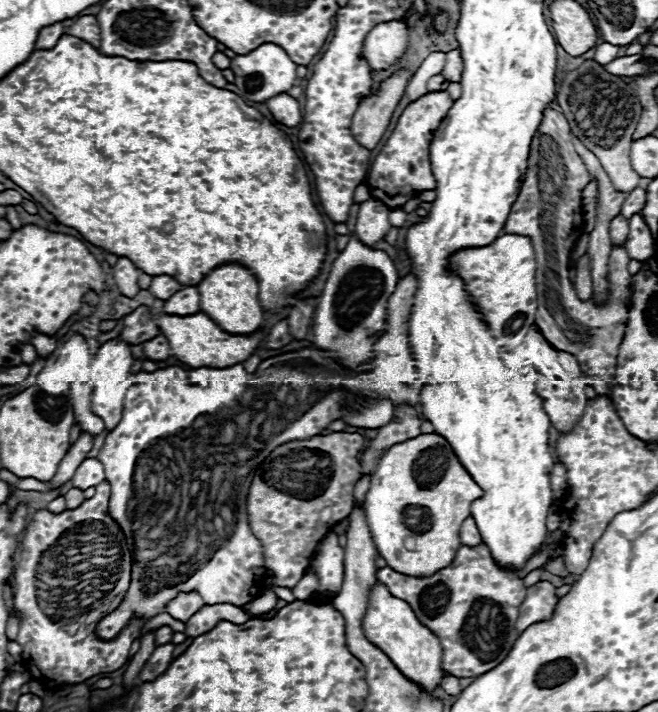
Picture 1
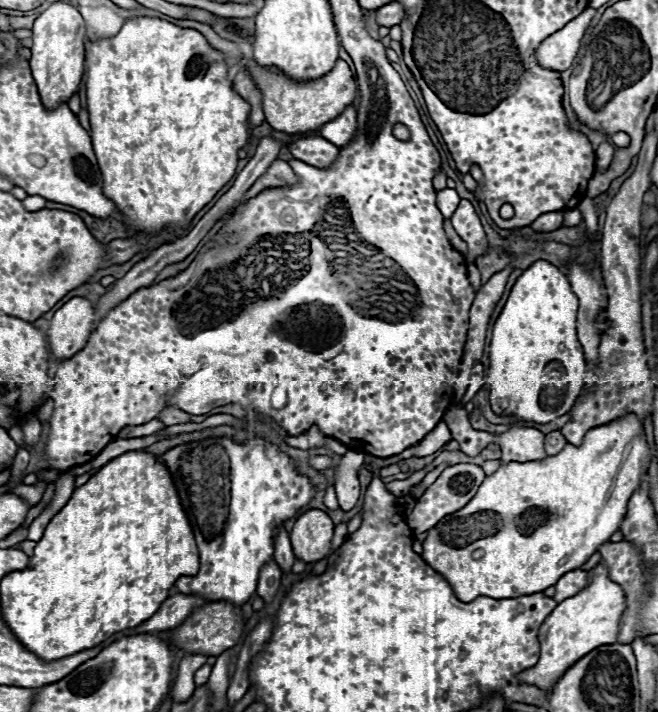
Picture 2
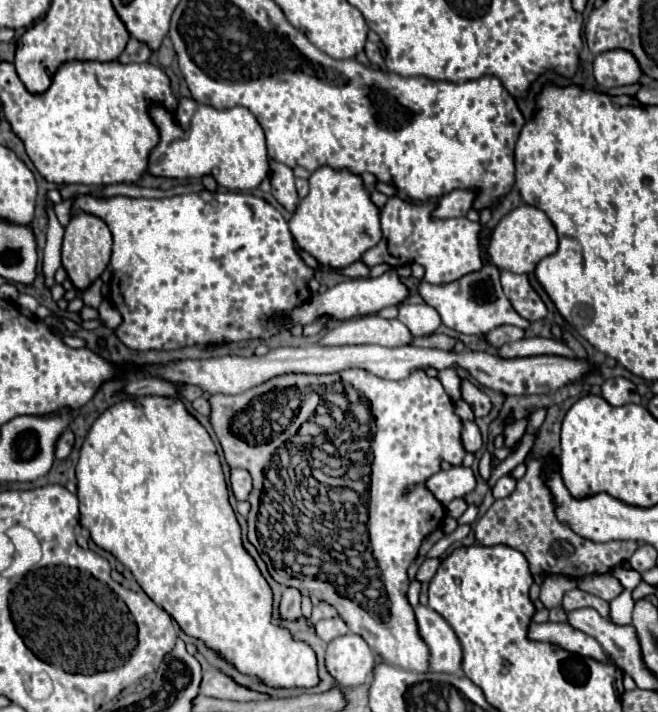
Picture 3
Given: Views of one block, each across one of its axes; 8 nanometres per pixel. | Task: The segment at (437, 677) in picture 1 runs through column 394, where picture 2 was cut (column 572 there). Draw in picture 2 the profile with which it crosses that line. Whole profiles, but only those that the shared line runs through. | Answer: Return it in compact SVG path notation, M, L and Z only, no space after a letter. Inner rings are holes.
M598 564L596 568L592 568L590 576L592 576L590 586L584 588L582 592L578 592L576 596L560 602L548 614L544 624L540 626L540 634L538 634L540 644L542 644L540 660L532 668L526 668L526 670L522 670L518 674L520 684L538 686L546 694L552 694L556 682L564 676L564 672L572 664L576 664L582 656L586 656L594 648L616 642L618 622L620 622L620 616L622 616L622 612L626 608L624 592L616 582L612 582L606 576L604 564Z

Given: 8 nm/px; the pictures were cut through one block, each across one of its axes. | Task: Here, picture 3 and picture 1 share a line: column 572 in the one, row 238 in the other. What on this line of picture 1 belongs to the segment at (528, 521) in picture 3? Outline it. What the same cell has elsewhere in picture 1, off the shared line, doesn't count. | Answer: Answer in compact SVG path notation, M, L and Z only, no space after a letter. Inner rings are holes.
M546 108L544 120L538 132L532 138L530 156L528 156L528 170L522 182L520 194L512 208L520 208L512 212L506 220L506 228L502 234L522 234L530 236L534 250L536 250L536 286L538 286L538 312L536 312L536 326L540 334L554 346L554 348L514 348L512 352L522 360L524 374L536 374L536 384L544 382L544 372L550 368L552 362L558 362L558 352L570 352L578 364L582 374L590 378L614 378L616 356L624 340L624 330L628 322L628 308L632 298L632 274L628 272L630 256L624 248L612 248L610 262L608 262L608 302L598 306L594 298L580 300L568 276L568 258L570 250L576 241L572 232L582 232L576 224L582 224L582 190L588 184L588 172L580 156L576 154L570 128L564 114Z

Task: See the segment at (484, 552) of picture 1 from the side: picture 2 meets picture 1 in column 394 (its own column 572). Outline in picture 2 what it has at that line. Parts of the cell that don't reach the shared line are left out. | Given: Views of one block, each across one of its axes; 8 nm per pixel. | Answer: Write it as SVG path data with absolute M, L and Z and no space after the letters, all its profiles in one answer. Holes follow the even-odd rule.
M572 570L572 572L564 574L564 576L558 580L558 584L554 586L554 588L556 588L556 594L552 596L552 600L560 604L562 600L576 596L576 594L578 594L580 590L584 590L588 584L590 584L590 576L588 576L584 570Z

